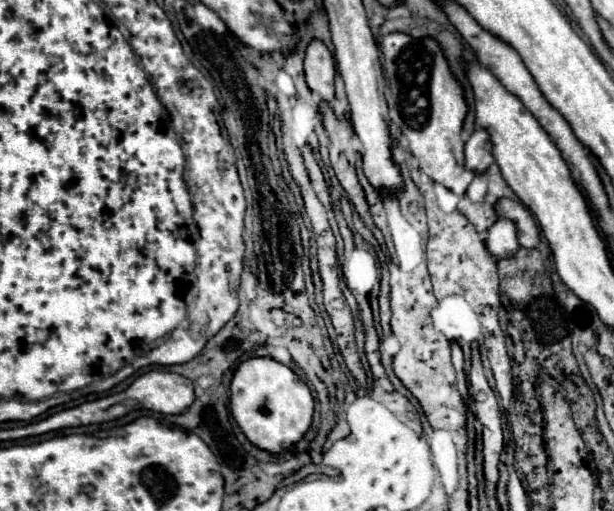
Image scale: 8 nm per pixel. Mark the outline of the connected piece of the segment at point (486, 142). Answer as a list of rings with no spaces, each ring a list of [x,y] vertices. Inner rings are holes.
[[[481,127],[473,131],[469,141],[465,143],[465,167],[477,173],[483,173],[495,159],[491,155],[493,143],[489,139],[489,133]]]

